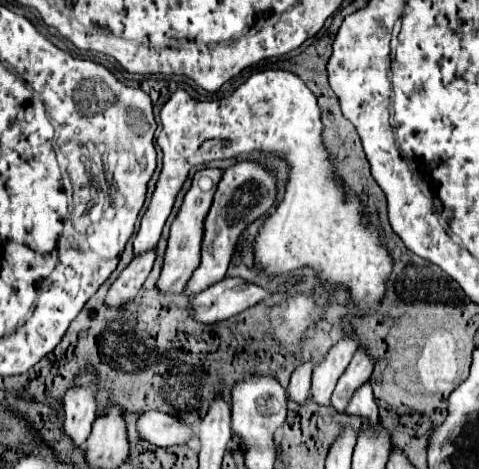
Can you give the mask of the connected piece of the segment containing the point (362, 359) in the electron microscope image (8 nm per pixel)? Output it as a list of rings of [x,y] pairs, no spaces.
[[[356,350],[348,370],[340,376],[340,380],[338,380],[336,388],[334,388],[332,404],[334,404],[336,410],[344,410],[348,406],[348,400],[354,394],[354,390],[358,386],[362,386],[372,376],[372,370],[374,370],[372,356],[364,354],[364,350]]]

